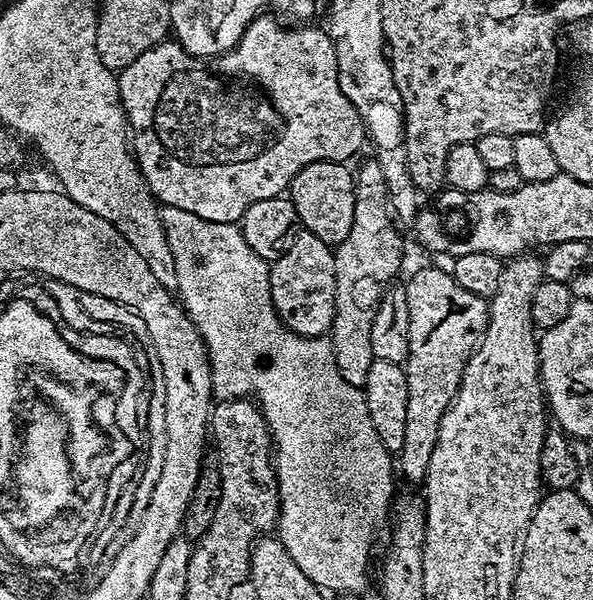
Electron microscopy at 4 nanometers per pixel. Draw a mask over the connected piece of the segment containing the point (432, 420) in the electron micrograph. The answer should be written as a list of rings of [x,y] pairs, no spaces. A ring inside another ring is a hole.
[[[422,268],[419,272],[414,272],[410,276],[410,281],[405,281],[406,301],[408,302],[408,358],[404,365],[406,369],[406,377],[408,378],[408,418],[404,422],[404,446],[401,452],[396,456],[396,468],[406,480],[411,480],[412,483],[421,485],[426,478],[428,470],[428,462],[432,462],[432,450],[436,446],[436,438],[440,430],[440,418],[448,410],[448,406],[454,400],[456,390],[462,381],[464,374],[464,366],[468,362],[468,358],[474,353],[474,349],[478,346],[478,341],[482,339],[482,331],[486,329],[486,318],[488,315],[488,300],[484,297],[477,296],[471,290],[466,290],[464,286],[460,286],[454,277],[446,268]]]

